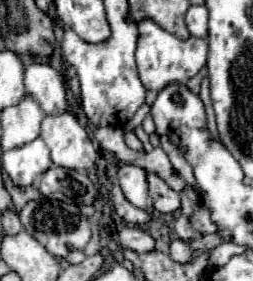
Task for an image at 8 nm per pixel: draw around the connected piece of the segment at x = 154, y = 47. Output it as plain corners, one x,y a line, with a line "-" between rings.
141,20
137,28
139,28
137,68
139,68
139,78
147,90
159,92
171,82
187,84
187,80
193,78
207,64
207,40
197,36
189,36
187,40
181,40
175,34
163,30
153,20

